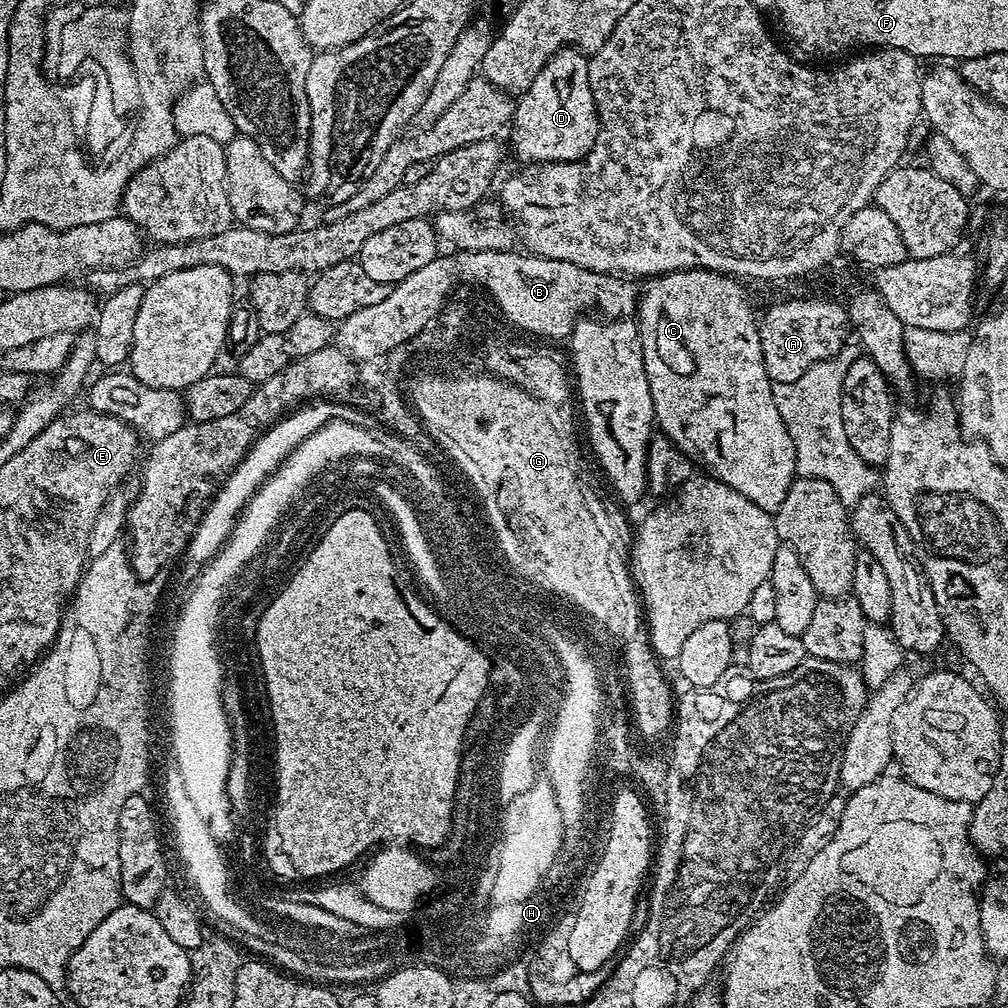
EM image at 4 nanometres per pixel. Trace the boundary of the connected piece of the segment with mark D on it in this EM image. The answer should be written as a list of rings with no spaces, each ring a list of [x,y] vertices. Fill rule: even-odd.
[[[575,46],[561,48],[556,55],[552,56],[550,62],[548,62],[534,78],[532,85],[522,93],[519,100],[515,103],[510,121],[510,129],[512,128],[512,148],[514,151],[516,151],[516,156],[518,159],[525,160],[525,162],[528,163],[525,165],[539,166],[542,164],[565,164],[571,160],[583,160],[584,157],[587,156],[589,150],[594,146],[594,142],[598,138],[598,130],[600,129],[600,115],[596,109],[594,94],[590,90],[590,70],[588,69],[588,61],[589,57]]]

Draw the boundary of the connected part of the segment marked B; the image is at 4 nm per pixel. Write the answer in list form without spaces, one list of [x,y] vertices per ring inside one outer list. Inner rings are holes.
[[[481,248],[479,250],[456,250],[453,251],[453,256],[444,256],[444,254],[438,254],[430,262],[426,262],[426,266],[422,266],[422,270],[414,270],[414,274],[410,274],[401,280],[399,284],[395,285],[389,291],[388,296],[382,302],[378,302],[378,306],[368,306],[366,310],[358,310],[354,314],[350,314],[345,318],[345,320],[339,321],[338,324],[338,341],[342,344],[348,345],[353,348],[356,355],[359,356],[376,356],[378,358],[384,358],[387,353],[398,346],[400,342],[405,342],[408,338],[413,338],[414,335],[418,334],[420,331],[427,329],[429,325],[433,323],[441,315],[444,308],[445,302],[448,297],[454,292],[454,286],[464,285],[471,286],[470,284],[477,284],[480,288],[485,288],[488,291],[488,296],[493,300],[494,303],[500,307],[500,312],[513,324],[516,328],[521,328],[524,332],[529,332],[527,334],[529,337],[538,338],[536,336],[564,336],[564,338],[571,337],[572,329],[576,326],[576,321],[581,319],[582,314],[588,314],[591,308],[597,308],[599,315],[601,317],[610,320],[623,320],[625,318],[631,317],[633,313],[637,311],[638,308],[638,288],[632,285],[633,281],[631,279],[625,278],[623,275],[609,275],[606,272],[595,272],[594,270],[586,270],[582,266],[574,266],[574,262],[562,262],[561,260],[547,260],[541,256],[534,256],[531,254],[523,254],[524,256],[515,256],[512,252],[500,252],[504,250],[497,250],[496,248]]]

